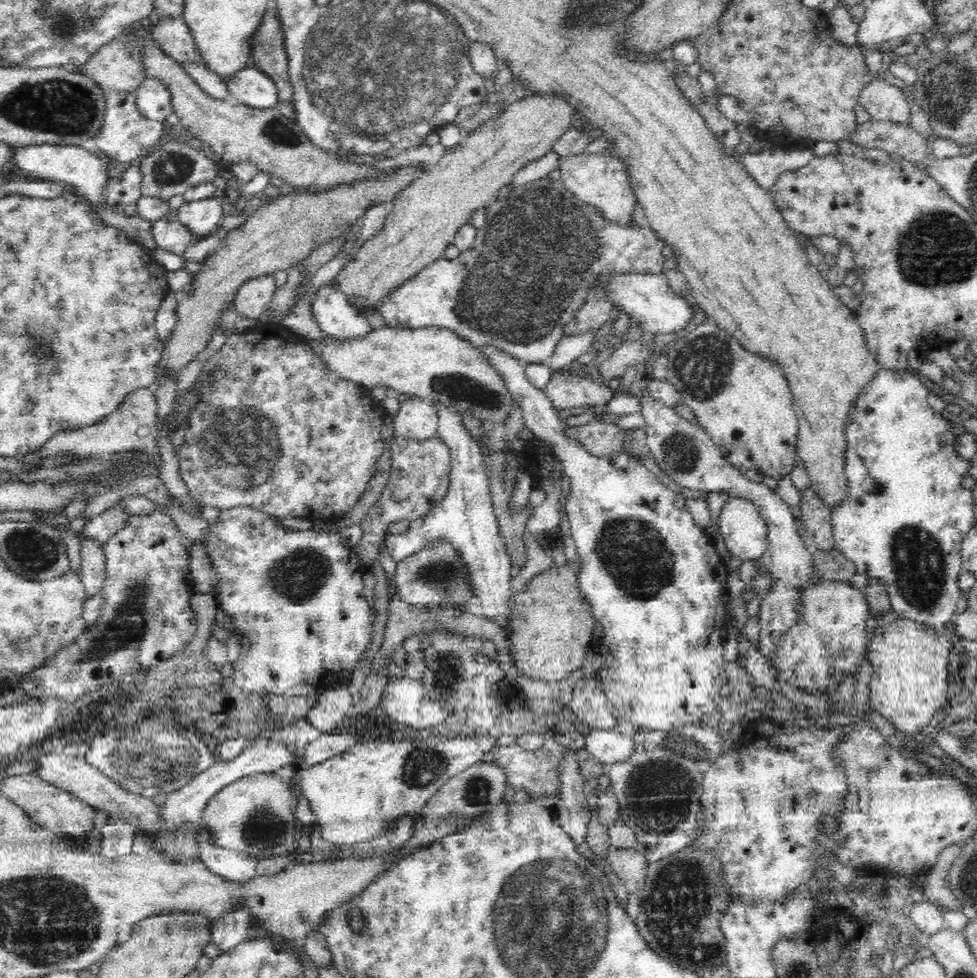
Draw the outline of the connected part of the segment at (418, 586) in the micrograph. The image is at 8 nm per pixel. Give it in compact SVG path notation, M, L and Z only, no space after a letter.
M444 536L430 540L430 544L422 550L397 563L395 583L402 600L416 608L431 608L436 612L466 612L466 604L470 604L470 598L476 596L472 573L469 572L469 565L465 564L460 548Z

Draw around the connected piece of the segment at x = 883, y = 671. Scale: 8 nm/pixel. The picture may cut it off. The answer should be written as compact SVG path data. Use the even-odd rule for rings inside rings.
M891 615L876 626L867 656L869 664L872 665L869 698L874 710L894 725L902 739L912 739L929 725L934 714L947 706L948 660L951 648L955 645L955 638L949 629L938 631L921 621L908 620L905 617Z

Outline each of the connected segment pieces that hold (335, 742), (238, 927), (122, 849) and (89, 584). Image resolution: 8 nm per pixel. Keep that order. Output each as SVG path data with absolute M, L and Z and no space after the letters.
M324 734L304 748L304 762L297 764L296 768L306 769L314 764L320 764L324 760L329 760L354 748L355 744L356 738L352 734Z
M232 911L214 922L211 942L216 944L222 953L228 952L246 940L252 924L252 917L246 911Z
M109 815L107 823L101 829L102 855L108 859L124 858L132 852L133 837L137 829L128 825L116 815Z
M84 539L82 543L81 579L85 584L86 598L92 598L103 590L106 580L105 556L100 543Z

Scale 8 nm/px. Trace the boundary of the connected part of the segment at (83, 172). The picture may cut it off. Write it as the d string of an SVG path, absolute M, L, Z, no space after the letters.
M30 144L18 146L11 153L11 163L16 164L29 178L71 184L77 194L90 203L104 201L104 186L112 174L106 170L106 160L100 153L89 152L81 146L57 144Z

